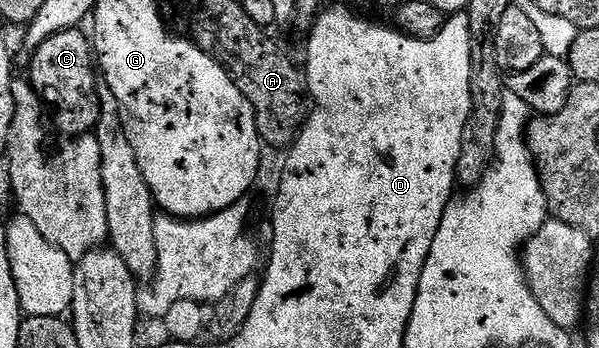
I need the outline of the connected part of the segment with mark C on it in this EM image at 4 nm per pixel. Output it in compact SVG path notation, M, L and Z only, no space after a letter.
M77 28L58 32L30 54L32 88L46 107L47 113L56 117L55 129L64 136L91 135L100 122L98 63L94 57L94 43L82 31L83 29Z

